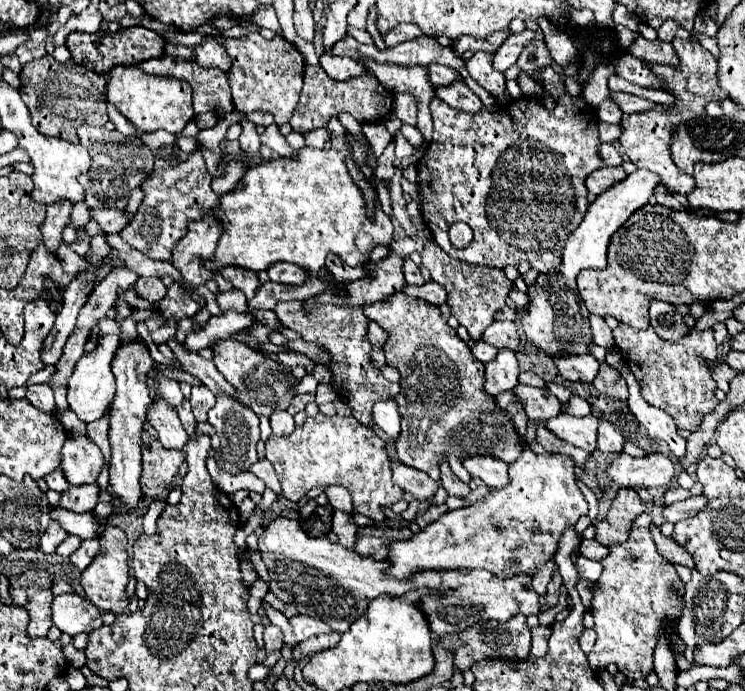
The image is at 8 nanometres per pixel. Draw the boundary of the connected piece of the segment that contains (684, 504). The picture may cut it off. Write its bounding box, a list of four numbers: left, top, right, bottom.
[662,496,704,524]

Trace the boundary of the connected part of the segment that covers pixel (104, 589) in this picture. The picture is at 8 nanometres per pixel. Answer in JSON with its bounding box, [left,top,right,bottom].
[80,524,130,614]

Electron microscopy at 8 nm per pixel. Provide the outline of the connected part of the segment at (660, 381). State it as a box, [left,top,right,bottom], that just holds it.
[614,324,718,432]

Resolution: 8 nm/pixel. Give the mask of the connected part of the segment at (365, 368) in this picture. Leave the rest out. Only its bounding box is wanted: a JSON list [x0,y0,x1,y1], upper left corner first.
[274,302,400,424]

